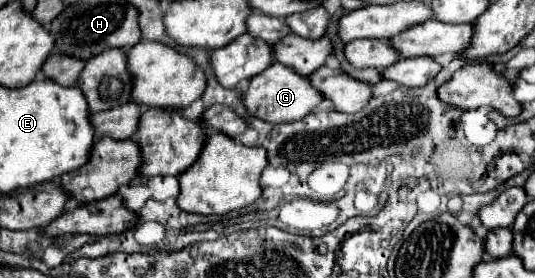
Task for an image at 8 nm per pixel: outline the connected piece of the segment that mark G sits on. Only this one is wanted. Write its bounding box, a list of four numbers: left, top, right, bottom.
[245,63,325,123]

